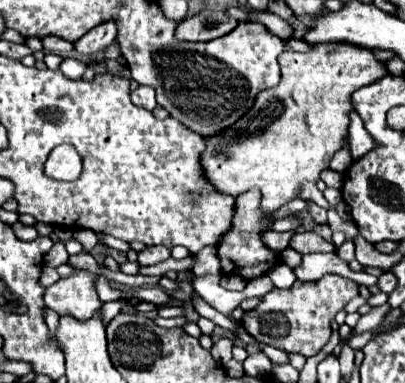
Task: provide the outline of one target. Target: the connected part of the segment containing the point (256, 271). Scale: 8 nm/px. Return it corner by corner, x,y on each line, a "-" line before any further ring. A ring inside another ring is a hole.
251,189
235,201
235,217
231,229
223,235
219,241
219,259
221,259
221,271
223,275
239,275
243,279
255,279
265,275
271,267
279,263
279,257
273,255
259,239
261,231
267,231
271,227
269,221
263,221
265,213
259,211
259,191

